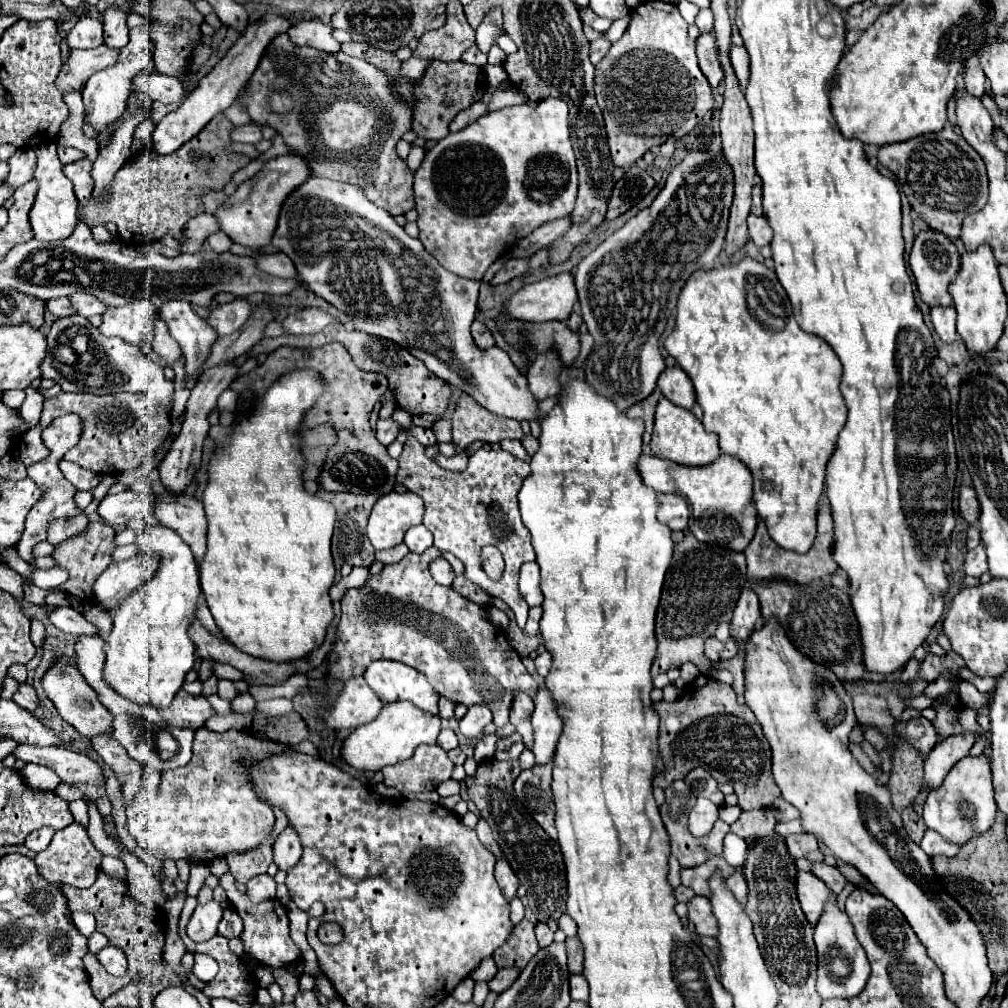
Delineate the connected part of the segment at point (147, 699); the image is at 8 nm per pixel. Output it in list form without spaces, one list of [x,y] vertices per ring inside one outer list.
[[[164,525],[148,527],[142,535],[138,535],[138,553],[158,553],[162,567],[154,579],[118,605],[114,627],[108,643],[104,645],[104,681],[124,699],[162,709],[172,703],[186,673],[196,661],[188,627],[194,619],[196,599],[200,597],[198,567],[190,547],[176,531]]]

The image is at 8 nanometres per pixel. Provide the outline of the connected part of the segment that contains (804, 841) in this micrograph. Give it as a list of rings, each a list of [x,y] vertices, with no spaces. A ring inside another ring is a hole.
[[[788,835],[786,837],[786,847],[794,857],[804,857],[810,851],[818,849],[818,841],[814,835]]]

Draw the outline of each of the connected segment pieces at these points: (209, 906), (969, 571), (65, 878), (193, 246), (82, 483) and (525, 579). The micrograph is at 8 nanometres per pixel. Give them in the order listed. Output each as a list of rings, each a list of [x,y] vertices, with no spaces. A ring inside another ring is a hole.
[[[210,901],[206,905],[198,905],[188,923],[188,937],[196,943],[208,941],[210,937],[216,935],[220,919],[222,919],[222,903]]]
[[[982,543],[976,549],[968,551],[964,561],[964,571],[966,575],[972,577],[980,577],[982,573],[986,573],[986,547],[982,547]]]
[[[72,823],[70,827],[56,831],[48,849],[38,853],[34,859],[38,873],[44,879],[48,879],[50,883],[54,883],[54,885],[66,883],[66,885],[80,887],[80,889],[94,885],[94,871],[100,869],[100,861],[102,861],[102,853],[92,845],[88,831],[82,829],[82,825],[78,825],[78,823]]]
[[[202,213],[202,215],[194,217],[194,219],[190,219],[186,231],[188,231],[188,235],[186,235],[186,243],[182,247],[182,253],[194,253],[194,251],[198,251],[202,247],[204,239],[208,235],[220,231],[220,227],[218,227],[218,221],[216,221],[214,215]]]
[[[60,461],[62,475],[78,489],[78,491],[92,491],[98,485],[98,477],[86,469],[80,469],[78,465],[70,461]]]
[[[536,561],[524,563],[520,569],[520,593],[528,601],[530,607],[542,603],[542,591],[540,591],[540,567]]]

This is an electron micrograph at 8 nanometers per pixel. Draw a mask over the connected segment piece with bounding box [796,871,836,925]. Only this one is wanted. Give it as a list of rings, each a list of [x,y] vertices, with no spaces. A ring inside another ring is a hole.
[[[798,871],[798,901],[800,907],[808,919],[810,925],[814,925],[818,921],[818,917],[822,915],[822,907],[826,899],[836,897],[830,889],[826,889],[826,883],[822,883],[818,877],[814,877],[812,873],[806,871]]]

